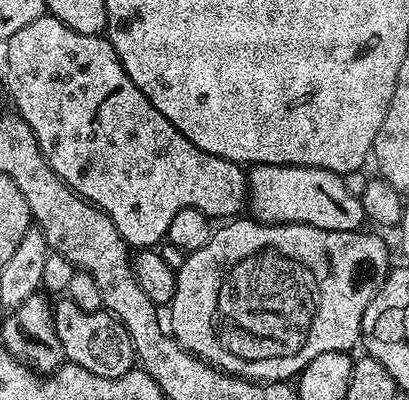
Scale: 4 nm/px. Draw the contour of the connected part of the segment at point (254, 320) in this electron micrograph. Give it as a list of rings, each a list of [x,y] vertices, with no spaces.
[[[232,219],[213,232],[212,238],[206,243],[206,247],[198,247],[198,251],[187,254],[182,267],[176,270],[176,286],[170,312],[172,312],[172,333],[177,345],[195,357],[205,361],[208,365],[215,365],[224,373],[232,377],[242,377],[245,381],[269,381],[287,382],[295,378],[310,363],[310,359],[318,359],[318,355],[326,355],[330,351],[348,353],[352,348],[357,348],[360,341],[360,328],[362,327],[362,315],[366,315],[366,307],[370,303],[374,287],[388,276],[388,249],[380,237],[365,231],[352,232],[350,230],[324,230],[308,225],[291,224],[263,224],[255,219],[240,221]]]

